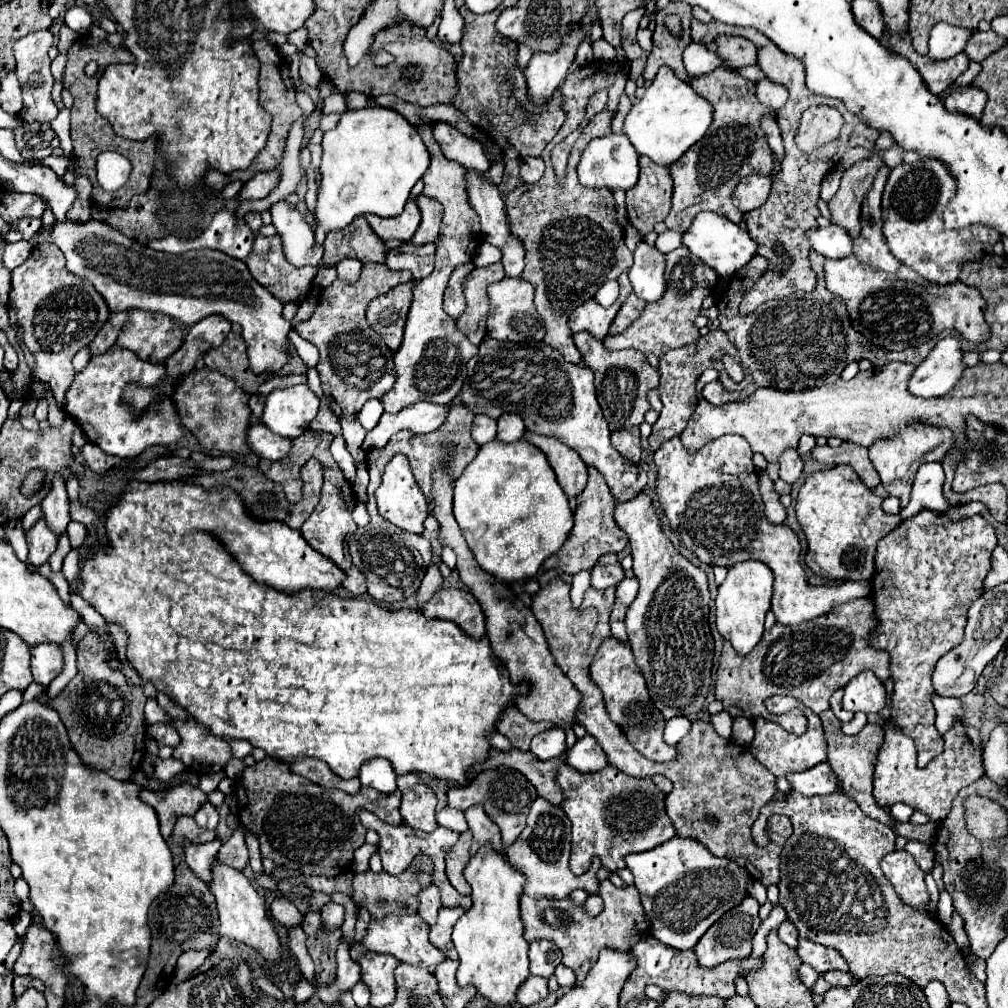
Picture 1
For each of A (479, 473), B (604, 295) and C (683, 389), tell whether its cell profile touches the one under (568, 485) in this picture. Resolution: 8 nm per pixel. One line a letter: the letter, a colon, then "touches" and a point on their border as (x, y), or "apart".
A: touches (548, 463)
B: apart
C: apart

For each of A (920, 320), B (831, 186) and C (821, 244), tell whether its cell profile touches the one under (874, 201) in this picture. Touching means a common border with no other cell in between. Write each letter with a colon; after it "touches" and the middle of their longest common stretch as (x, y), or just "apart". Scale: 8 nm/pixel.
A: touches (871, 265)
B: apart
C: touches (852, 246)

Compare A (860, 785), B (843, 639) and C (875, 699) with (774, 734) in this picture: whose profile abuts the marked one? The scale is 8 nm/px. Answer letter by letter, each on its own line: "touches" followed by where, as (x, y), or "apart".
A: touches (822, 725)
B: touches (808, 707)
C: apart

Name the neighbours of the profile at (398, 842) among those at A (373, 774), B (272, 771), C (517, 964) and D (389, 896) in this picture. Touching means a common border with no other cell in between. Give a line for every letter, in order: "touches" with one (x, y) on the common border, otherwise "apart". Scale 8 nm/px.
A: apart
B: touches (376, 817)
C: touches (471, 902)
D: touches (411, 863)

